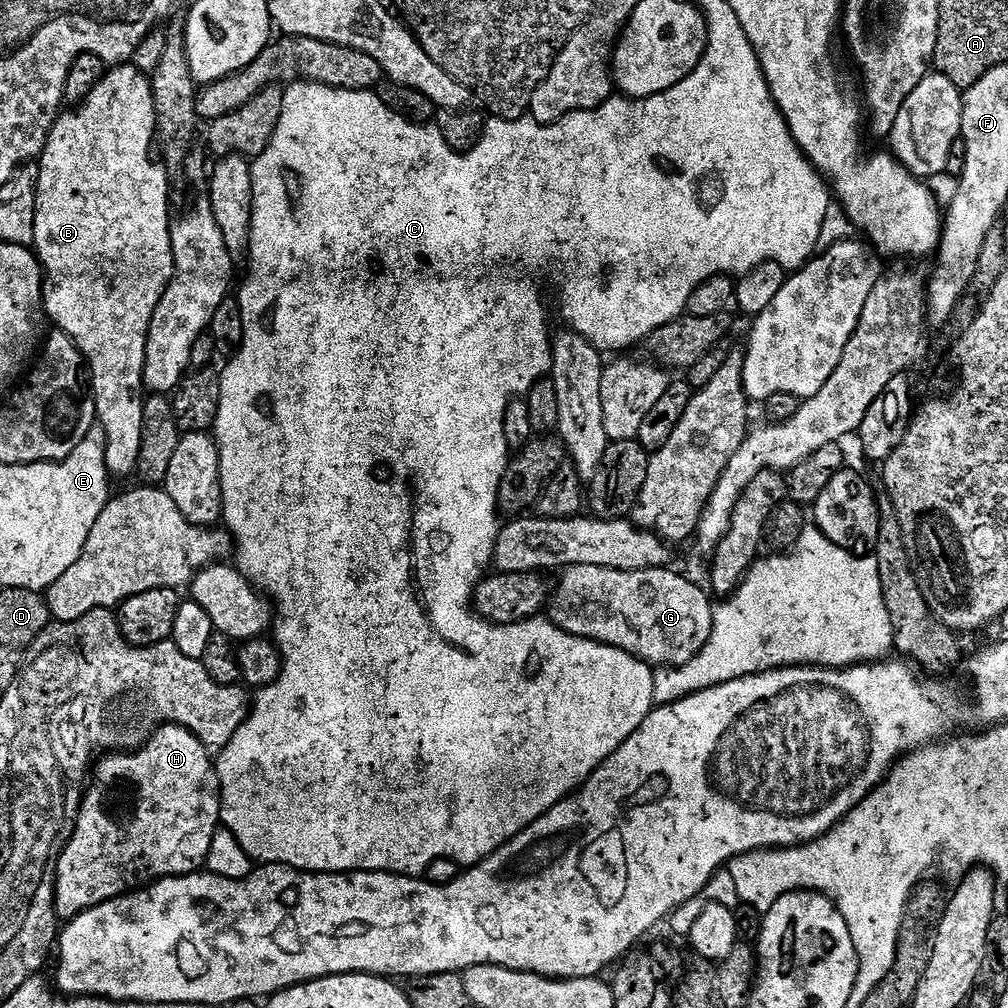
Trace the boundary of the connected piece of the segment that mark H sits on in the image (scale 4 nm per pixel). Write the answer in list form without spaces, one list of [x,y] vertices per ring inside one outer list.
[[[161,724],[152,737],[147,740],[144,747],[135,749],[123,754],[108,754],[103,757],[104,761],[100,765],[95,765],[91,773],[92,785],[88,788],[88,793],[84,796],[84,801],[79,801],[76,813],[76,829],[72,832],[70,842],[64,848],[64,853],[60,855],[60,860],[56,864],[56,915],[61,921],[73,920],[78,914],[90,910],[107,900],[113,900],[124,895],[129,889],[135,890],[158,880],[165,880],[167,876],[188,876],[191,872],[199,872],[207,865],[210,846],[214,834],[221,827],[220,819],[220,782],[216,773],[216,765],[208,748],[198,742],[198,738],[189,730],[177,724]]]

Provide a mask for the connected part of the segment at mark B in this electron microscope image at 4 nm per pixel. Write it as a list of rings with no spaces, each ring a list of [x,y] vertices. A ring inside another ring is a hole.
[[[125,62],[119,66],[112,66],[105,71],[104,76],[98,82],[98,86],[94,86],[90,90],[90,94],[84,99],[83,104],[79,105],[75,110],[61,111],[60,115],[56,117],[54,126],[48,135],[48,145],[44,147],[44,153],[40,155],[38,167],[40,170],[40,177],[36,180],[36,217],[34,218],[34,238],[36,239],[34,251],[38,259],[40,259],[40,267],[44,273],[44,311],[47,319],[52,320],[59,331],[67,334],[80,348],[81,354],[84,356],[85,365],[90,369],[90,379],[92,382],[92,394],[96,398],[96,419],[98,427],[106,434],[106,466],[109,473],[113,477],[116,476],[132,476],[136,470],[136,463],[138,462],[138,450],[142,446],[142,426],[144,425],[144,401],[146,399],[145,389],[142,387],[144,382],[144,363],[146,362],[146,338],[150,330],[150,322],[154,318],[154,310],[158,306],[158,302],[162,298],[162,294],[166,294],[166,286],[170,286],[172,275],[176,272],[176,255],[172,252],[172,225],[174,223],[173,217],[168,217],[168,175],[169,169],[163,163],[152,161],[152,152],[154,156],[154,145],[156,144],[156,111],[154,110],[154,94],[152,93],[151,79],[145,73],[138,71],[131,62]]]

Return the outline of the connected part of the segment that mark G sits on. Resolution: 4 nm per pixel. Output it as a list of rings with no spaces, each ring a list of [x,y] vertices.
[[[575,564],[559,573],[560,581],[546,605],[547,619],[572,636],[621,648],[653,666],[676,668],[693,660],[708,641],[714,600],[694,581],[672,570],[665,566],[627,572]]]

